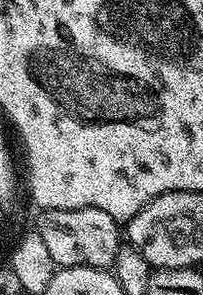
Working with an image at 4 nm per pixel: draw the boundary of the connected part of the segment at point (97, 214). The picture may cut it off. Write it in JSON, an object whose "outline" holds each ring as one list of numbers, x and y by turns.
{"outline":[[43,209,37,214,36,231,52,255,55,266,63,269,92,267,113,270,116,251,124,243,119,222,99,209]]}

